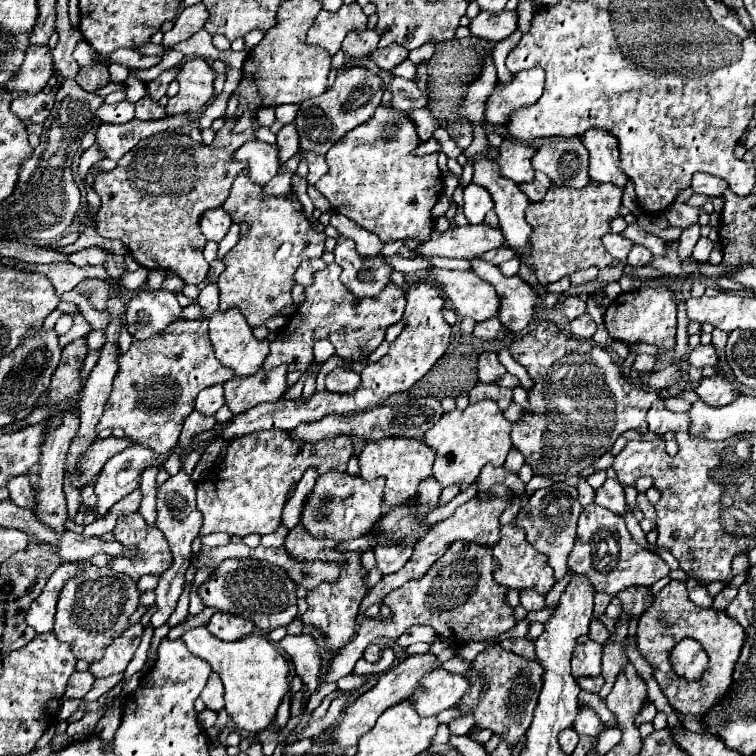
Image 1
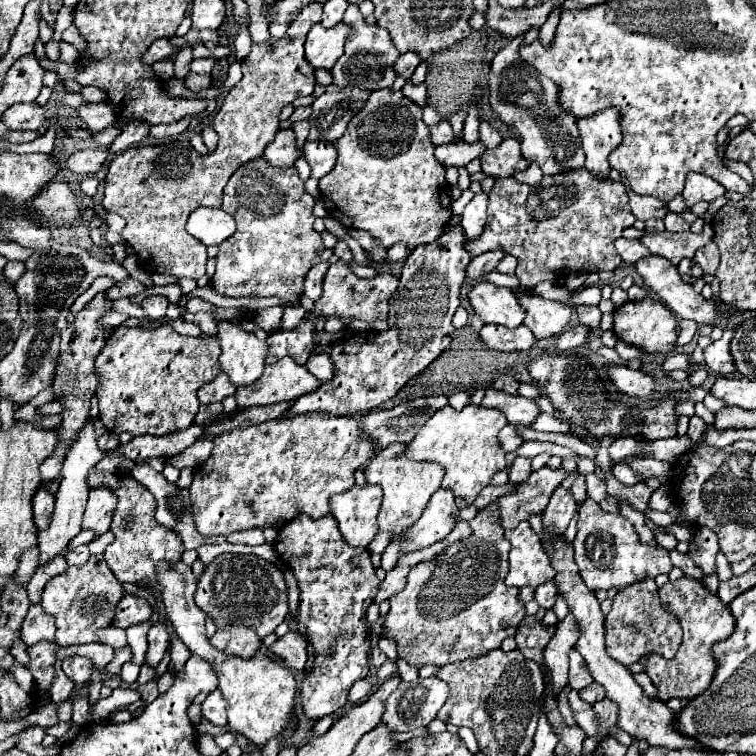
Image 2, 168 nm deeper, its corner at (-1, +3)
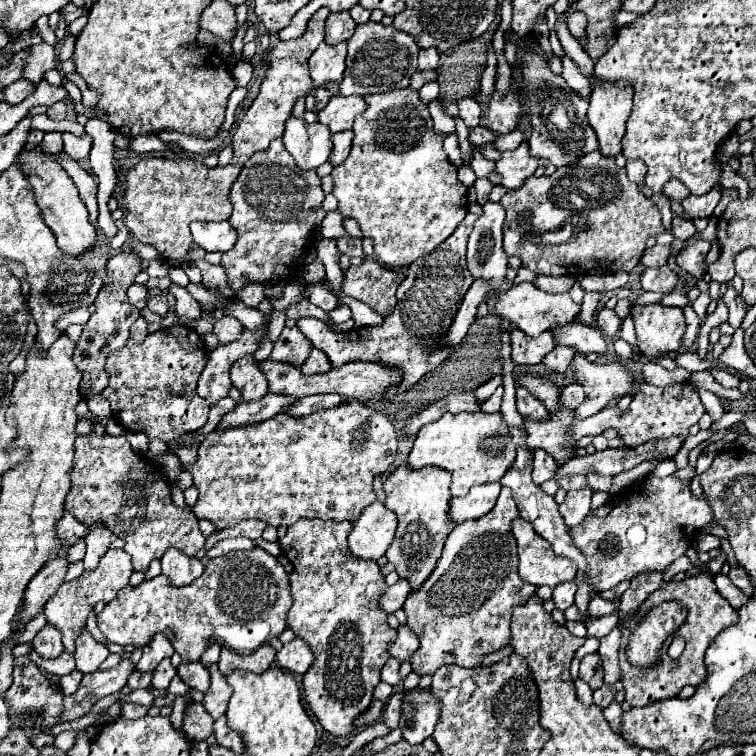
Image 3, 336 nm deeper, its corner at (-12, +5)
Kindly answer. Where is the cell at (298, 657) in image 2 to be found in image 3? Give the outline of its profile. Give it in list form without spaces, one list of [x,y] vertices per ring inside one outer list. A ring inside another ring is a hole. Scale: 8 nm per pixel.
[[[296,637],[294,641],[286,643],[286,645],[276,653],[276,661],[278,661],[278,665],[280,665],[282,669],[286,669],[286,671],[290,671],[290,673],[300,673],[300,675],[304,675],[304,673],[310,669],[312,661],[314,661],[314,655],[312,655],[308,643],[306,643],[304,639],[298,639],[298,637]]]

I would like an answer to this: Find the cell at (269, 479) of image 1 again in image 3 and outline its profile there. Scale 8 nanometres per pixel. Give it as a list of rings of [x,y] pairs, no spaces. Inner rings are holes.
[[[360,401],[322,409],[306,417],[280,413],[248,427],[230,427],[220,435],[208,433],[208,439],[204,439],[198,447],[196,463],[190,467],[194,485],[200,491],[192,513],[198,519],[212,521],[216,529],[234,527],[244,519],[262,519],[274,527],[288,527],[298,519],[354,521],[358,519],[360,511],[376,499],[376,493],[372,491],[372,479],[374,475],[388,471],[396,457],[396,447],[398,437],[392,423]]]

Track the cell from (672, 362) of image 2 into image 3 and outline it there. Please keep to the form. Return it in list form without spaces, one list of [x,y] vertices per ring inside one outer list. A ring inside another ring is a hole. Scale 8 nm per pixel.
[[[714,367],[714,369],[710,369],[710,373],[712,373],[712,377],[720,383],[720,385],[724,385],[724,387],[738,387],[738,377],[734,375],[734,373],[730,373],[730,371],[726,371],[726,369],[720,369],[720,367]]]

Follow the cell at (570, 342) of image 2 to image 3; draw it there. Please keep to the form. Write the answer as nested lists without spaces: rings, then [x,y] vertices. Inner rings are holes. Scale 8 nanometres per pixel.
[[[558,345],[556,349],[552,349],[552,351],[544,357],[544,363],[548,365],[548,369],[562,373],[562,371],[566,371],[566,367],[572,363],[574,355],[576,355],[576,349]]]

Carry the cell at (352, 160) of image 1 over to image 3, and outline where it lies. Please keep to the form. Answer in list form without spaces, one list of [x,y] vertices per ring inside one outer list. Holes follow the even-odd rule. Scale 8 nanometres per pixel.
[[[396,89],[396,91],[388,91],[388,93],[378,93],[378,95],[366,95],[364,97],[366,103],[368,103],[368,111],[364,111],[364,115],[356,117],[354,121],[354,141],[352,141],[352,151],[348,155],[348,159],[334,167],[332,171],[332,179],[334,179],[334,197],[338,199],[338,211],[344,215],[344,217],[350,217],[354,219],[364,237],[370,237],[374,243],[374,253],[376,253],[376,259],[378,263],[382,265],[388,265],[388,267],[402,267],[402,265],[410,265],[414,263],[416,259],[428,255],[430,251],[434,251],[444,239],[448,239],[454,229],[460,225],[460,221],[464,219],[466,215],[466,209],[468,209],[468,197],[466,197],[466,187],[458,181],[456,173],[458,169],[448,161],[444,149],[442,149],[442,141],[444,137],[438,135],[432,127],[432,119],[430,119],[430,111],[428,111],[428,105],[418,97],[418,91],[414,89]]]

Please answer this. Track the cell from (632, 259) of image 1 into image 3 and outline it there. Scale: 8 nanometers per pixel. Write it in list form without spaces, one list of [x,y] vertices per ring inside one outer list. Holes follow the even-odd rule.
[[[662,265],[658,269],[646,269],[640,277],[644,291],[658,291],[658,293],[672,293],[678,285],[678,275],[670,271],[668,265]]]

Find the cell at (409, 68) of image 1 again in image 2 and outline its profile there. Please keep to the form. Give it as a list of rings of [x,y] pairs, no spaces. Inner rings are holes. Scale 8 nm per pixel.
[[[407,81],[405,87],[401,89],[401,93],[403,93],[407,99],[411,99],[413,103],[417,103],[419,107],[425,107],[425,105],[427,105],[427,101],[425,101],[425,95],[427,95],[425,85],[413,85],[411,81]]]

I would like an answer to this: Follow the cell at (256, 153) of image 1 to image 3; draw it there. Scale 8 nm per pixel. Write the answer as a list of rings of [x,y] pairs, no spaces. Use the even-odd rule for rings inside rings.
[[[290,117],[282,141],[300,169],[316,169],[328,161],[328,155],[332,151],[330,131],[320,121],[306,123],[304,119]]]

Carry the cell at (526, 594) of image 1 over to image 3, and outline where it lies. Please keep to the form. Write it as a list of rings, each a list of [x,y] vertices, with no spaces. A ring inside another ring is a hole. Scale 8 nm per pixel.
[[[566,581],[566,583],[558,583],[554,589],[554,603],[560,611],[564,611],[566,607],[570,607],[574,603],[574,593],[576,593],[576,583],[574,581]]]

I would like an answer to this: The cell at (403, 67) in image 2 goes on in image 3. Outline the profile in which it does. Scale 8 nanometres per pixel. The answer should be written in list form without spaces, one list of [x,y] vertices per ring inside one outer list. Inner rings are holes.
[[[422,49],[418,53],[418,71],[432,71],[438,67],[438,51],[432,49]]]

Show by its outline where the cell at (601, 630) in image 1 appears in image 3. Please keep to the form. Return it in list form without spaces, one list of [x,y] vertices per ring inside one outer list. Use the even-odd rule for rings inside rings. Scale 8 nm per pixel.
[[[512,427],[512,429],[510,429],[510,435],[512,435],[512,439],[514,439],[514,443],[516,443],[516,461],[514,461],[514,465],[510,467],[510,471],[504,475],[504,479],[500,479],[500,483],[502,483],[504,487],[510,487],[510,489],[512,489],[514,499],[516,499],[516,505],[518,505],[518,511],[520,511],[520,517],[522,517],[522,519],[528,519],[528,521],[536,527],[536,531],[538,531],[546,541],[550,541],[554,553],[560,555],[560,557],[570,557],[570,559],[578,565],[578,573],[576,573],[576,585],[578,585],[576,607],[578,607],[578,611],[580,611],[582,621],[586,623],[588,619],[592,619],[592,617],[588,615],[588,605],[590,605],[592,597],[598,595],[598,591],[596,591],[590,583],[586,583],[586,567],[588,567],[586,557],[584,557],[582,551],[572,543],[570,527],[564,523],[560,511],[558,511],[558,503],[554,501],[554,497],[546,495],[546,493],[532,481],[532,477],[530,477],[530,471],[532,471],[532,455],[534,455],[534,453],[528,451],[528,447],[524,447],[524,429]]]

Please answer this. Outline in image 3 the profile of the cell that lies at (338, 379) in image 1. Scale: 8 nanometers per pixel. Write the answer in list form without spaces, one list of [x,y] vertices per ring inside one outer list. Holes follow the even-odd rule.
[[[314,349],[310,353],[310,357],[306,359],[306,363],[300,367],[306,375],[314,375],[314,373],[328,373],[332,369],[332,363],[328,361],[326,353],[320,349]]]

